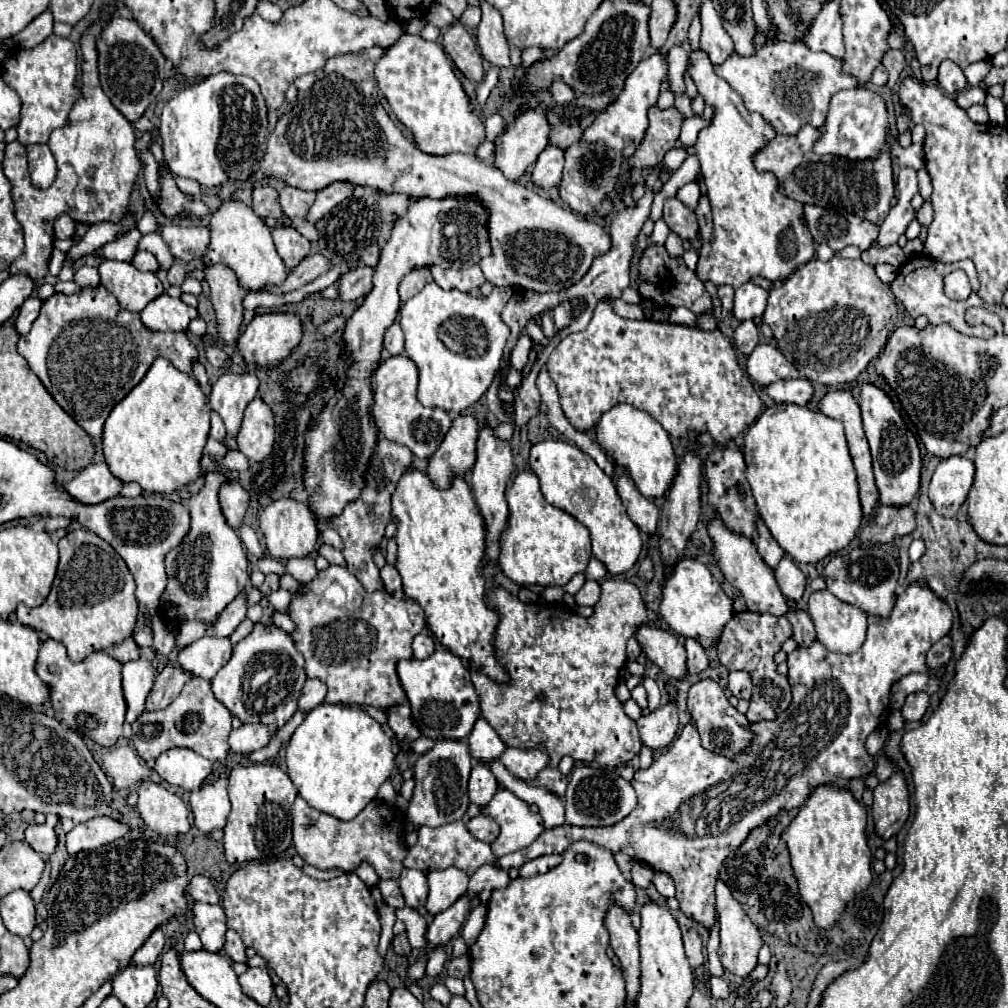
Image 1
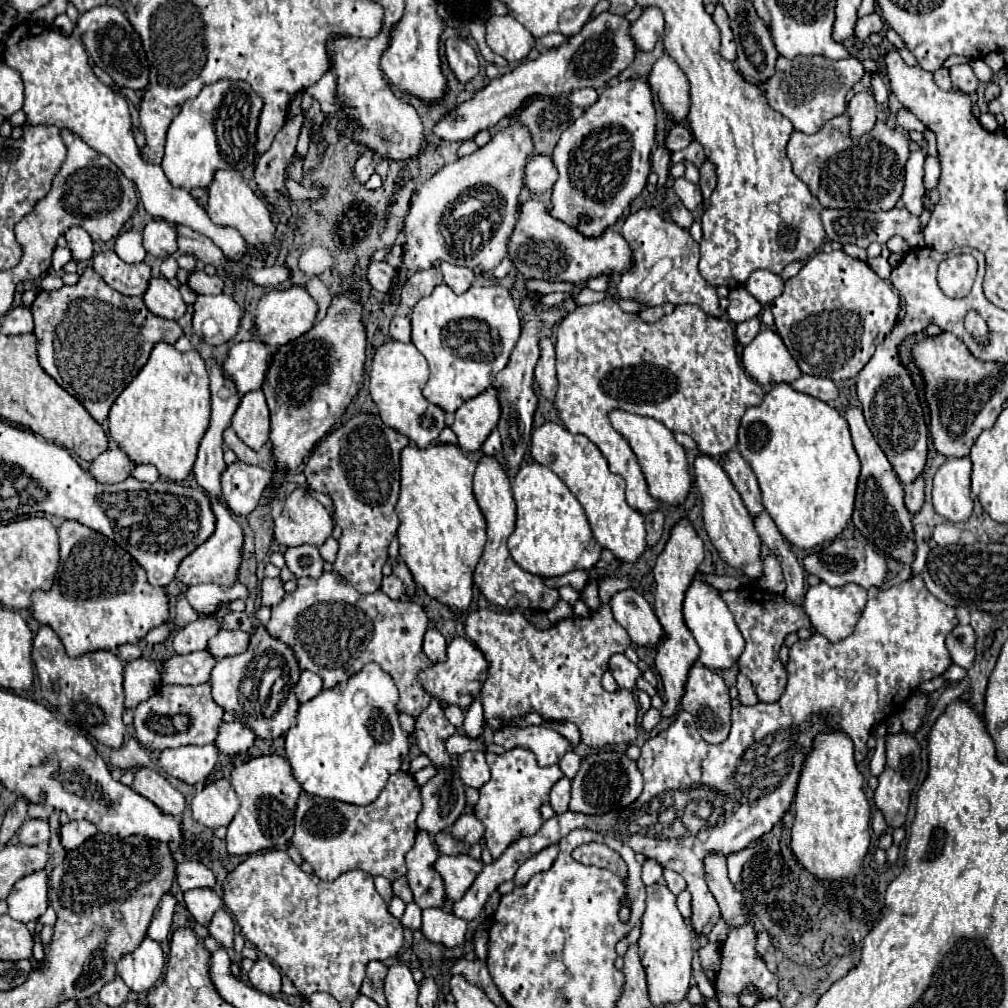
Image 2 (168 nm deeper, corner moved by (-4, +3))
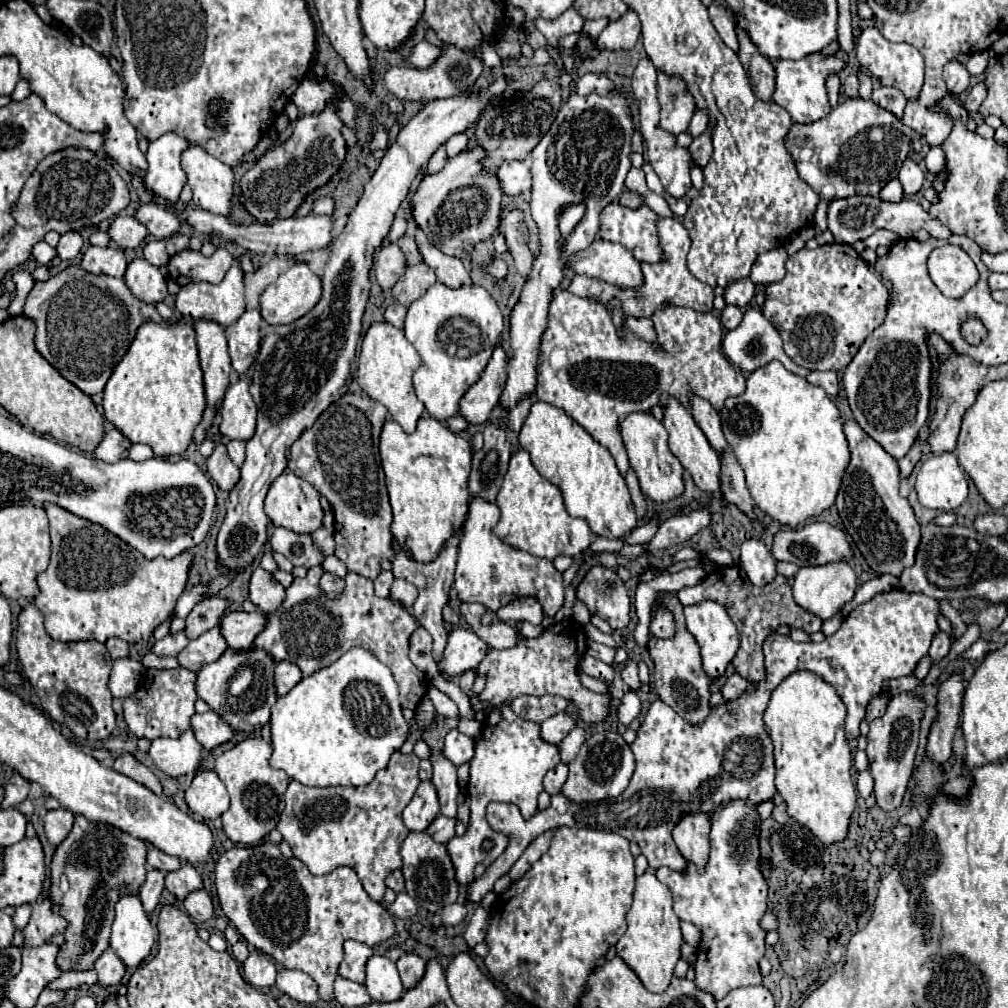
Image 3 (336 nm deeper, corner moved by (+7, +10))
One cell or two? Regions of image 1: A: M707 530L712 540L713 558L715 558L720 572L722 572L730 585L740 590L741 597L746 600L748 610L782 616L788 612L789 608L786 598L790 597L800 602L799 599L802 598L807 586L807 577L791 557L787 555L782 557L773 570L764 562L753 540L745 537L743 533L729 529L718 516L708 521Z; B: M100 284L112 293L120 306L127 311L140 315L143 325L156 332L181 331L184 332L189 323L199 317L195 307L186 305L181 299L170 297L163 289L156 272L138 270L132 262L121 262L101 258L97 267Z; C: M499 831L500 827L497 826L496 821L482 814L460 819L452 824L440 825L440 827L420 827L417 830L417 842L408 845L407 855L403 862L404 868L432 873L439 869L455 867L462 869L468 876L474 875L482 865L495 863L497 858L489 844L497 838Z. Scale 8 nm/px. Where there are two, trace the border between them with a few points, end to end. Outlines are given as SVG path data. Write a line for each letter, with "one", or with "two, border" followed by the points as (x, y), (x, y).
A: two, border (773, 570), (772, 576), (785, 598)
B: two, border (164, 292), (152, 298), (139, 311), (139, 314)
C: two, border (465, 819), (465, 828), (476, 839), (489, 843)

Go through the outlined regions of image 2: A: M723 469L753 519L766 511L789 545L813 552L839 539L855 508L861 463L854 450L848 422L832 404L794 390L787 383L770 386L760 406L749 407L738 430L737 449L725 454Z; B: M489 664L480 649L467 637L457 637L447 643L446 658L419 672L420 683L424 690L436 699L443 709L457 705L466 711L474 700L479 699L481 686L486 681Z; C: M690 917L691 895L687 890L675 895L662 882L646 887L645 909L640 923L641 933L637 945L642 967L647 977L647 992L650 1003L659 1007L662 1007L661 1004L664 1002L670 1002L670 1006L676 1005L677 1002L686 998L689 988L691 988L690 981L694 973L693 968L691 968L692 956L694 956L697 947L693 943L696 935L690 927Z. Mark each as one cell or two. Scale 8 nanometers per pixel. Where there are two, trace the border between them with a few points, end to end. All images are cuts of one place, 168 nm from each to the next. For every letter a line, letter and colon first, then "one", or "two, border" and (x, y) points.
A: two, border (737, 449), (757, 479), (761, 503), (765, 510)
B: one
C: two, border (677, 895), (677, 910), (689, 924)

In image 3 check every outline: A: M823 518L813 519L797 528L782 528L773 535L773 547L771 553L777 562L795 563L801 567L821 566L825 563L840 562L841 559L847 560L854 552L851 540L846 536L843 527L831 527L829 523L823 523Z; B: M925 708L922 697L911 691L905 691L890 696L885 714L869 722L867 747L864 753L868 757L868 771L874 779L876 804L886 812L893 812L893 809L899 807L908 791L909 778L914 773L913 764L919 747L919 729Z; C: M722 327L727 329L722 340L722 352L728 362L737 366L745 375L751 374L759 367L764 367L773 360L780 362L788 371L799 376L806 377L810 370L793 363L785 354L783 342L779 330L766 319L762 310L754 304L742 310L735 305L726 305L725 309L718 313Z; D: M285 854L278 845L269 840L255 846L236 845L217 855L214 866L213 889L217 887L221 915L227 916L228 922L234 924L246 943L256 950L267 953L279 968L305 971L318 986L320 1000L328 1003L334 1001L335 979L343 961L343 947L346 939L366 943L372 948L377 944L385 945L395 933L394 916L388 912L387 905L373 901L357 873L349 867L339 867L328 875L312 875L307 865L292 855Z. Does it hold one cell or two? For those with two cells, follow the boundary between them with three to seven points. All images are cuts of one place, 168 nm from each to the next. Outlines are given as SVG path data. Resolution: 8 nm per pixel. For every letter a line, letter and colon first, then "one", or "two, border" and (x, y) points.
A: one
B: one
C: two, border (744, 310), (738, 325), (727, 330)
D: one

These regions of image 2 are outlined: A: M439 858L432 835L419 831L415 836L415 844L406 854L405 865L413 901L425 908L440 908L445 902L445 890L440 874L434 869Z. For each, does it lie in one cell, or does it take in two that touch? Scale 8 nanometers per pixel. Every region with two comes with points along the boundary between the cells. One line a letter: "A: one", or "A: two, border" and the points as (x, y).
A: one

